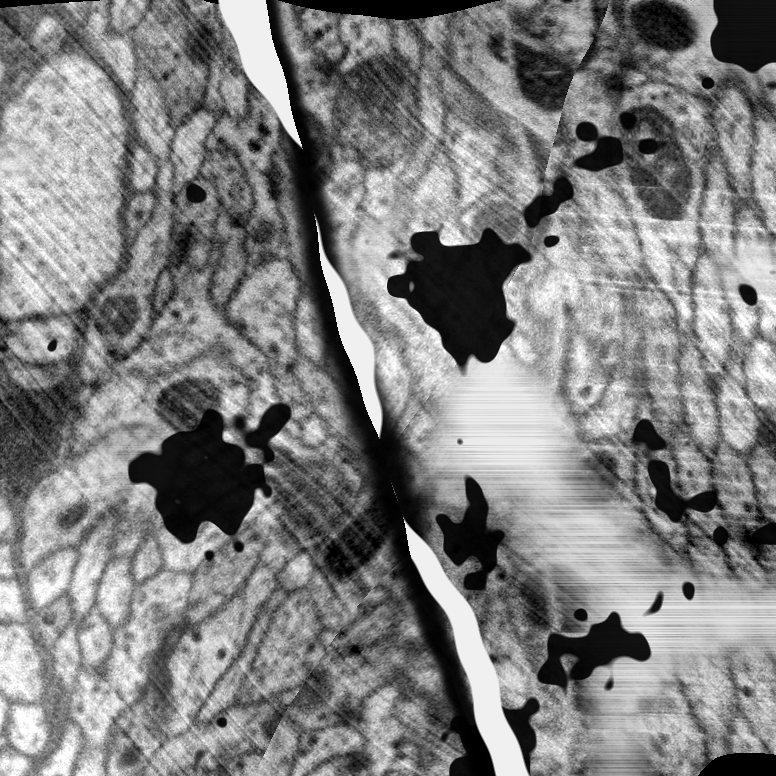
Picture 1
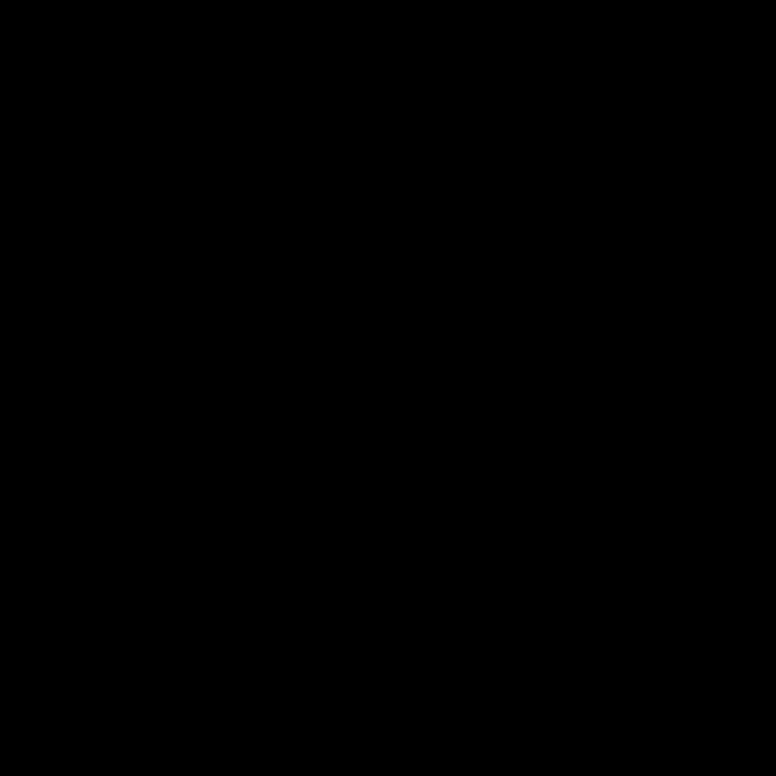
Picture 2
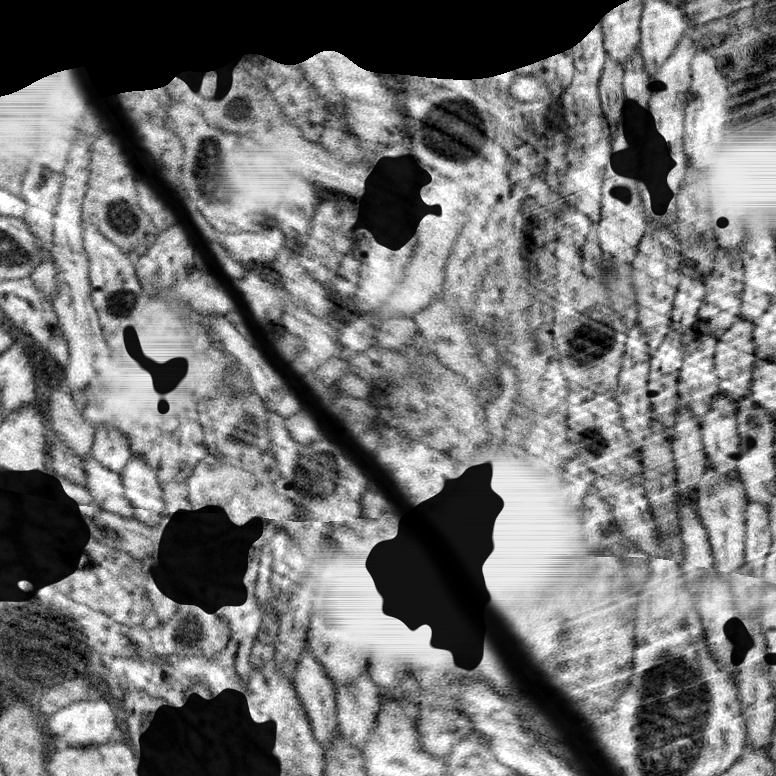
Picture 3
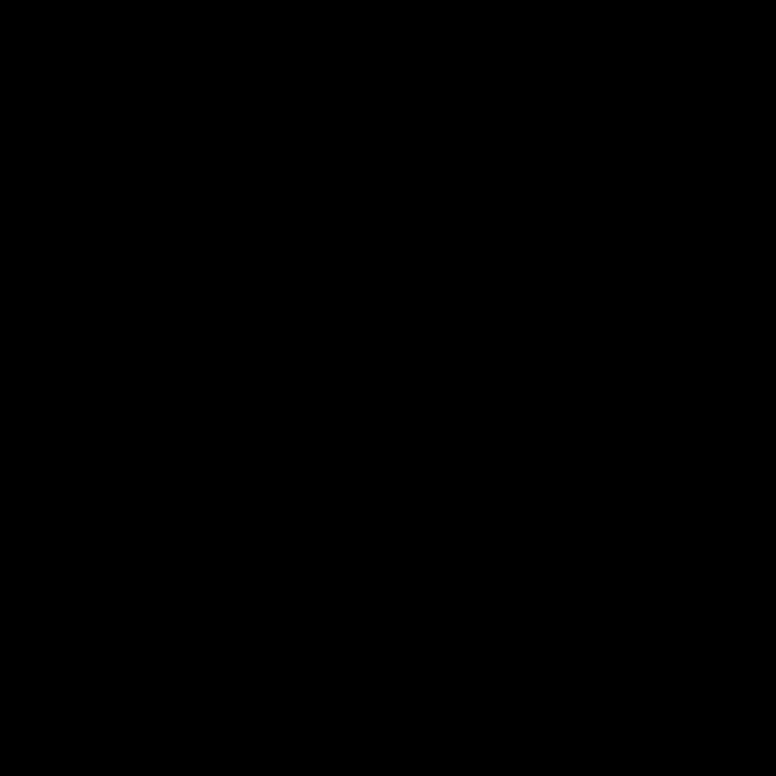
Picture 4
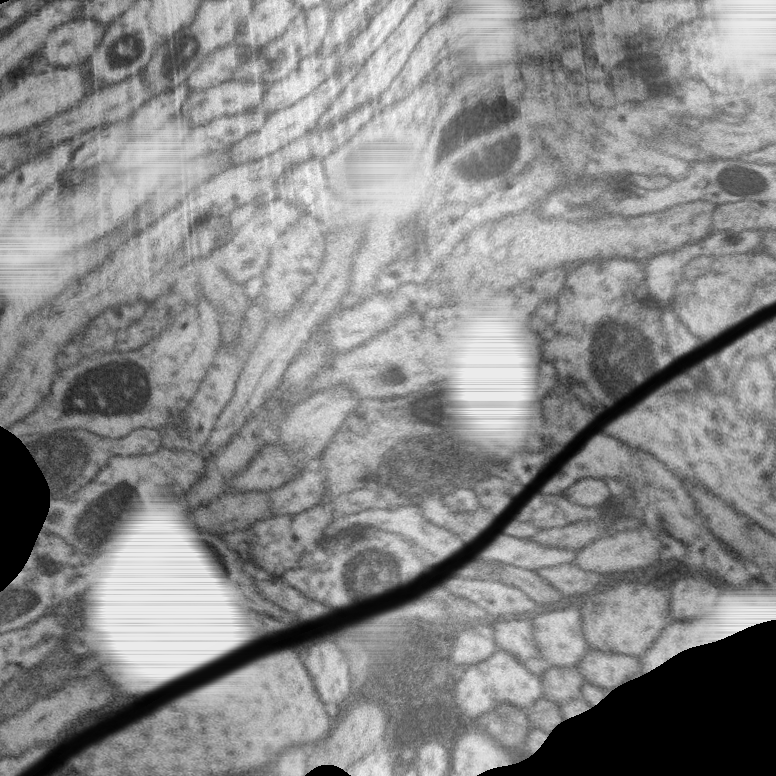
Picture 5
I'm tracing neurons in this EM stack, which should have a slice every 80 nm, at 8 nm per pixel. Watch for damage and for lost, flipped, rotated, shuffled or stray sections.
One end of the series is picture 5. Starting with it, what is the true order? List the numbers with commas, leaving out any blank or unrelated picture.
5, 1, 3

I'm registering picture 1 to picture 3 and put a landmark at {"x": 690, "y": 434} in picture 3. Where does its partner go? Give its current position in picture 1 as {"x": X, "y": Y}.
{"x": 710, "y": 445}

